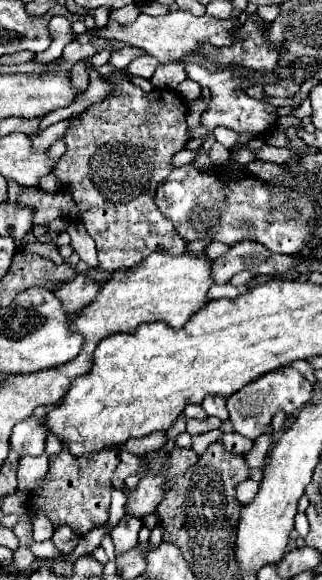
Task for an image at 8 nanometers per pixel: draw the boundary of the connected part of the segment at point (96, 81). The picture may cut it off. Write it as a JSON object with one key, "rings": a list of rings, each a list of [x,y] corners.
{"rings":[[[89,63],[86,64],[86,70],[89,74],[89,86],[87,90],[81,96],[77,96],[77,100],[73,100],[73,104],[69,104],[67,108],[57,108],[55,112],[49,112],[47,116],[43,116],[39,132],[43,128],[51,126],[53,122],[77,116],[77,114],[85,112],[91,104],[97,104],[99,100],[105,100],[107,96],[111,96],[111,88],[115,88],[115,86],[109,80],[103,80],[100,74]]]}

